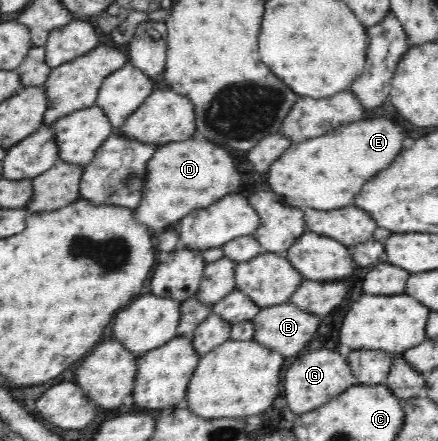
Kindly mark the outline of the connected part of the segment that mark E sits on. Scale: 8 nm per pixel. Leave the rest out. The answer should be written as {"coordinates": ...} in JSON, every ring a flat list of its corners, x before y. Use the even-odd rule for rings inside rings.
{"coordinates":[[373,118,340,126,319,138,309,138,299,144,291,144,285,154,275,160,269,168,269,186,279,194,283,202,295,208,335,210,349,206,361,186,371,180,377,172,387,168,395,156,403,150,405,134,389,118]]}

